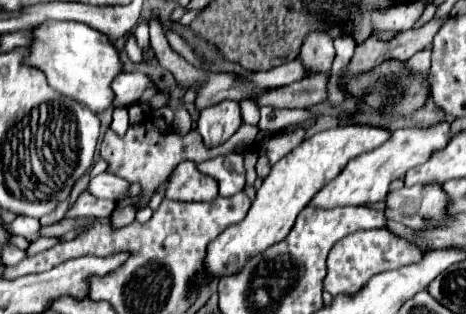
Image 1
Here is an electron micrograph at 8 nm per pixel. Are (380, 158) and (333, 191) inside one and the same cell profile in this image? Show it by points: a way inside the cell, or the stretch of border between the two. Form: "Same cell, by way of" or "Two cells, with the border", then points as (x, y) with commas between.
Same cell, by way of (360, 184), (349, 189)

